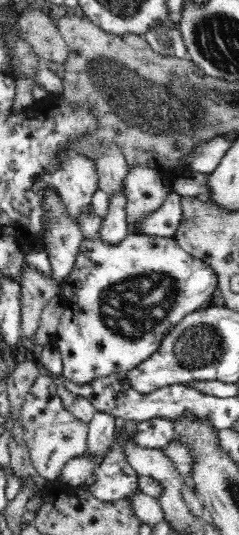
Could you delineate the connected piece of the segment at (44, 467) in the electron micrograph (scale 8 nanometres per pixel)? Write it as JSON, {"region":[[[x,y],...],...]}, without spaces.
{"region":[[[51,373],[39,374],[37,377],[18,412],[18,417],[23,422],[24,438],[37,474],[46,481],[58,481],[63,464],[71,458],[87,453],[89,425],[77,420],[73,413],[64,407],[57,393],[57,377]]]}

